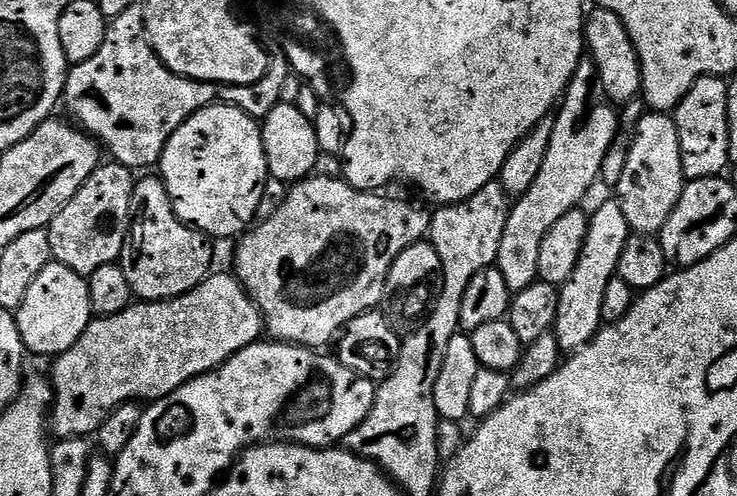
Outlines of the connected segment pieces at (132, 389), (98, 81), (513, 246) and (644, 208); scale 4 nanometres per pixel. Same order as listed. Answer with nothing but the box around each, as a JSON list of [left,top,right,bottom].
[[50,271,265,438],[62,5,290,170],[494,59,618,294],[618,111,686,236]]

